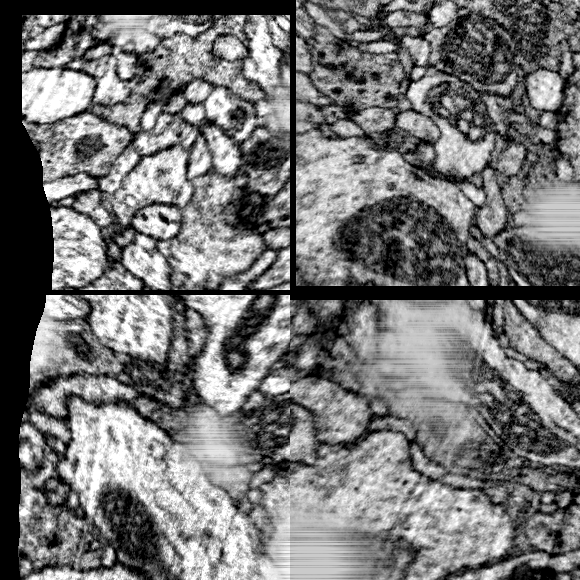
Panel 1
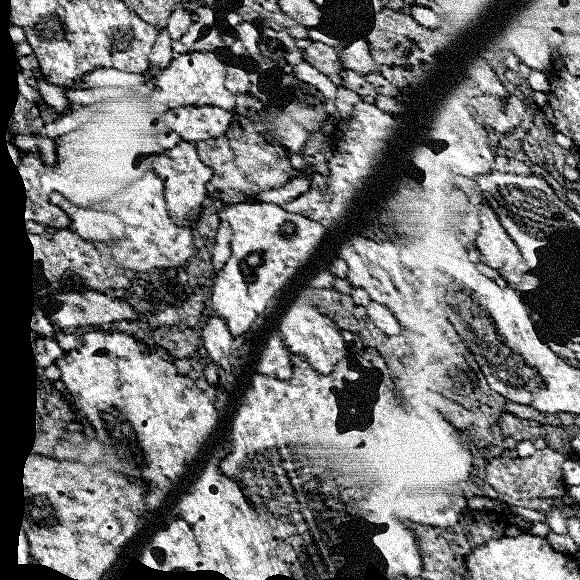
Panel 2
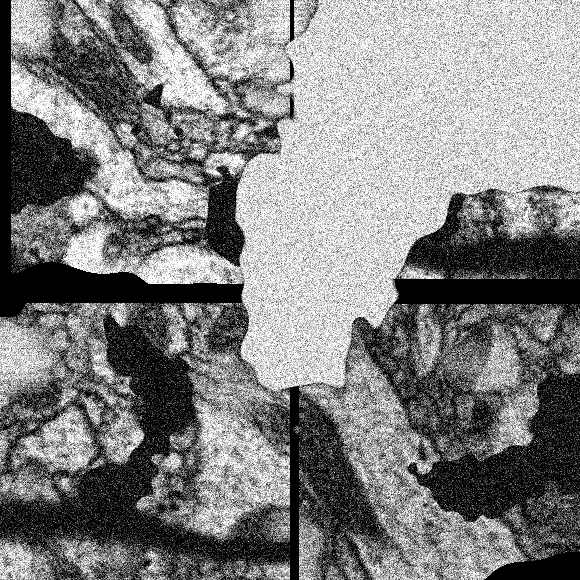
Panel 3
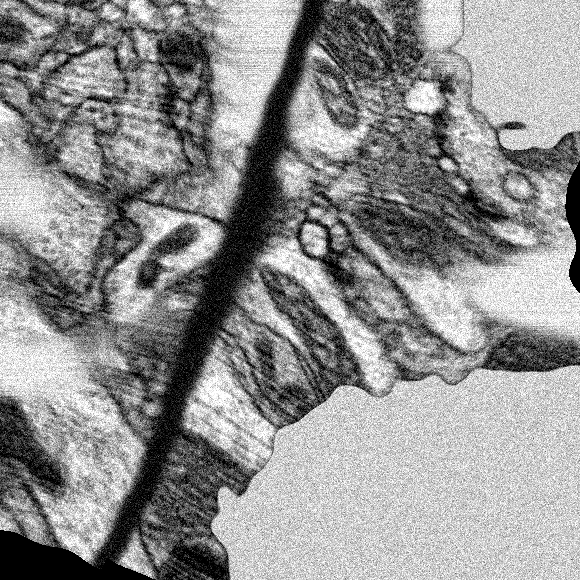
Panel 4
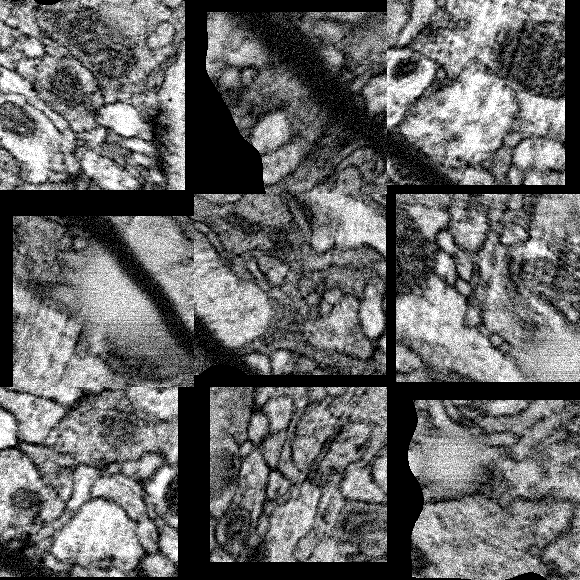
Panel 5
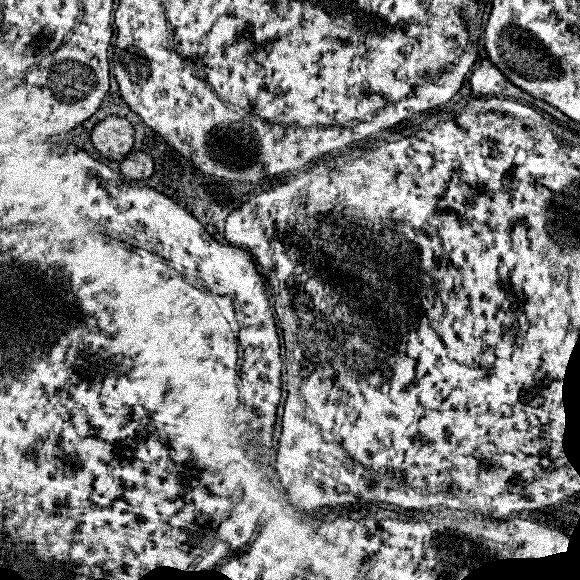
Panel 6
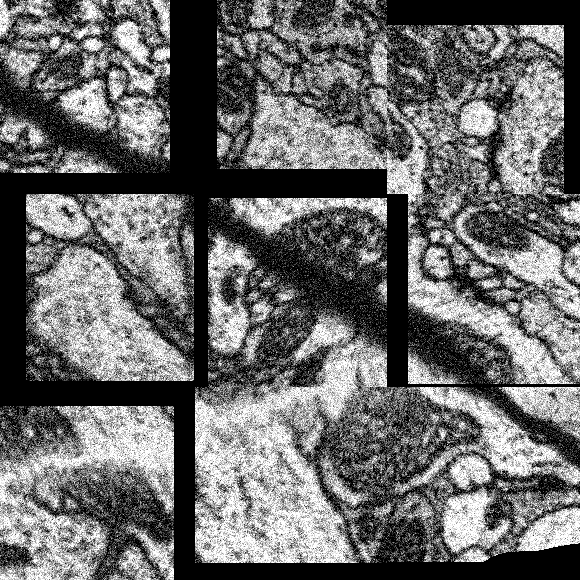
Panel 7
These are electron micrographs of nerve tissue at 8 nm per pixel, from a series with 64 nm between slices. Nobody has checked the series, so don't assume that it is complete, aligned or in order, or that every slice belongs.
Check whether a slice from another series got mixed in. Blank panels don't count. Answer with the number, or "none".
6

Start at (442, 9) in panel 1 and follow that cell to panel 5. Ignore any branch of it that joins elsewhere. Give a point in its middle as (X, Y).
(33, 48)

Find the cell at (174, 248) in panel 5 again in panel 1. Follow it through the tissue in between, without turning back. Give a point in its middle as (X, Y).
(344, 421)

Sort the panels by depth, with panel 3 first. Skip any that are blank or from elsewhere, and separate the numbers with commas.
3, 7, 4, 1, 2, 5

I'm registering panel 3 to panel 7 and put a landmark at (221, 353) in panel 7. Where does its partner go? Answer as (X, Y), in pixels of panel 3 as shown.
(420, 368)

